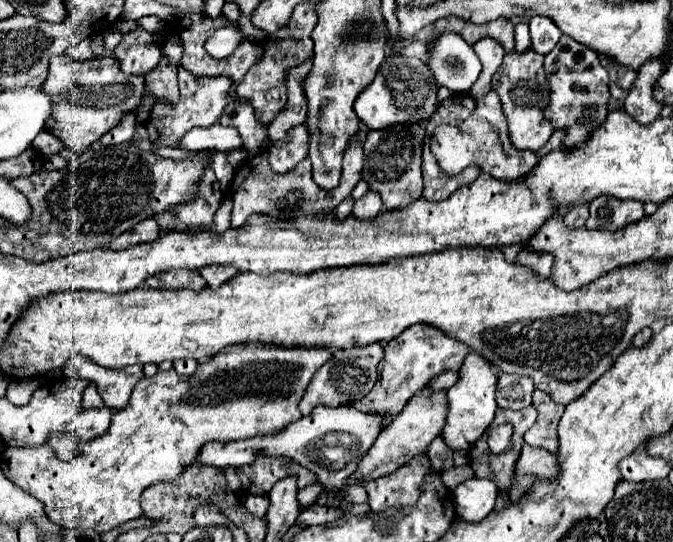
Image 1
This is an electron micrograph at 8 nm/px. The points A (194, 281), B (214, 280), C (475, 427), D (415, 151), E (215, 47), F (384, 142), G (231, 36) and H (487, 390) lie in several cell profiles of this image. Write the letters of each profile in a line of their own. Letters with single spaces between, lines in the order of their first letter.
A
B
C H
D F
E G

